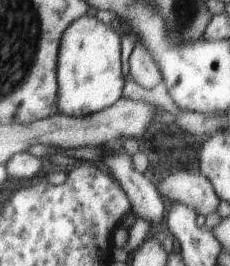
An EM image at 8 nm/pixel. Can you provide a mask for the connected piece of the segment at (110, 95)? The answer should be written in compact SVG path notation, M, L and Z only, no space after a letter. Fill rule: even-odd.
M96 16L77 18L61 35L56 78L59 114L88 117L113 105L122 97L125 85L121 69L121 32L106 26Z

